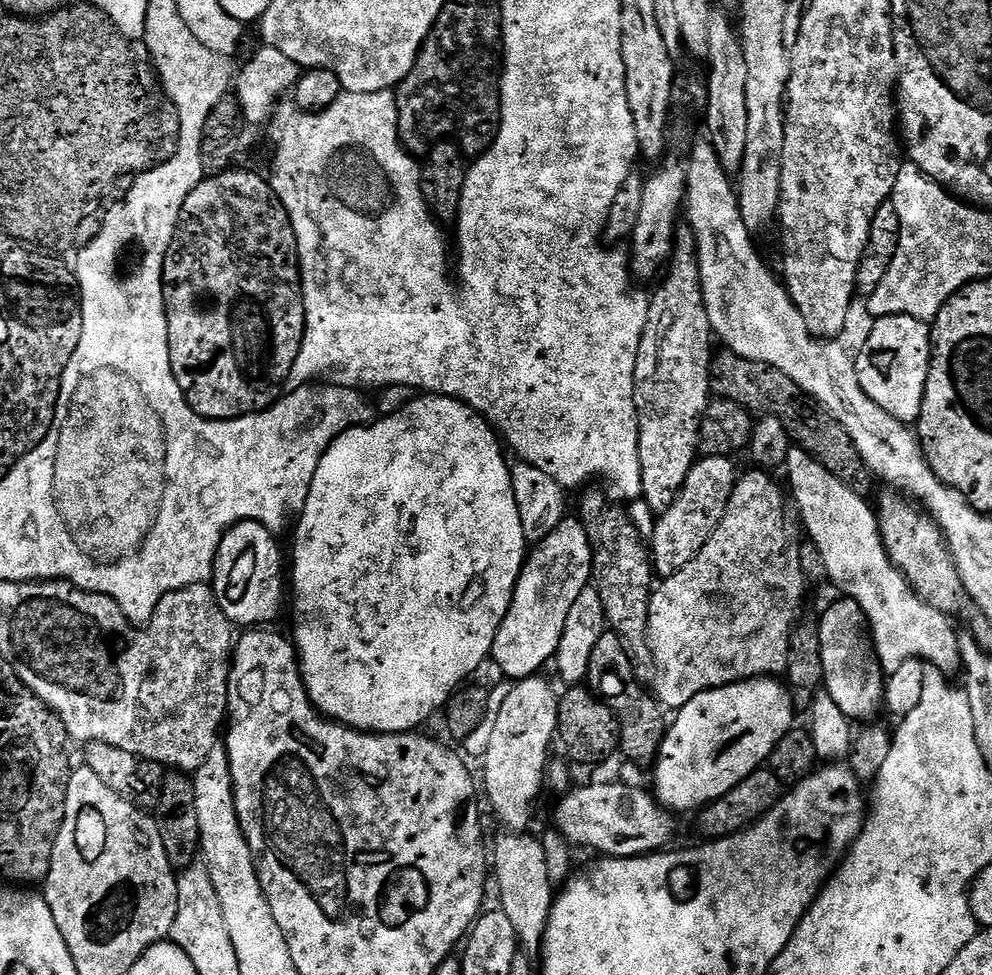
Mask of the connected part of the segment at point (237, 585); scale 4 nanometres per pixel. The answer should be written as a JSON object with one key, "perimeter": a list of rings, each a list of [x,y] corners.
{"perimeter":[[[244,520],[240,524],[234,524],[224,533],[222,542],[218,546],[216,565],[212,567],[210,587],[216,593],[218,606],[226,614],[226,618],[234,626],[268,626],[276,616],[280,603],[286,596],[286,568],[280,565],[280,548],[276,545],[277,537],[268,529],[263,528],[258,522]]]}

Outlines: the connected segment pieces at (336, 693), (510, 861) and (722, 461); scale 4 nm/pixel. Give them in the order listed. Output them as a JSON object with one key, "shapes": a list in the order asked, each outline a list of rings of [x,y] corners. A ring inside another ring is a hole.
{"shapes":[[[[431,394],[416,399],[394,414],[380,416],[371,424],[353,426],[340,433],[326,454],[322,454],[318,470],[314,470],[314,478],[306,490],[305,496],[308,497],[304,500],[304,509],[296,524],[296,537],[292,540],[290,592],[296,595],[294,647],[298,653],[304,688],[317,712],[357,732],[383,734],[419,729],[426,718],[437,712],[448,697],[467,681],[464,679],[468,675],[471,677],[478,672],[480,664],[492,655],[498,626],[502,626],[510,610],[512,592],[526,559],[526,541],[514,498],[512,468],[504,461],[506,452],[498,443],[497,433],[483,416],[477,416],[460,400]]],[[[504,834],[496,840],[496,888],[500,891],[499,911],[510,918],[510,923],[516,931],[516,939],[528,954],[539,953],[544,943],[544,931],[548,925],[548,915],[554,899],[554,885],[547,876],[546,859],[541,841],[528,834]]],[[[704,456],[693,464],[676,501],[659,513],[656,529],[650,540],[650,563],[657,577],[673,576],[706,546],[710,534],[726,514],[738,471],[727,456]]]]}

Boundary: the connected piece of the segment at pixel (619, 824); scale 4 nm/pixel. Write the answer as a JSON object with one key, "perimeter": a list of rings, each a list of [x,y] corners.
{"perimeter":[[[588,784],[585,788],[573,787],[571,790],[563,793],[559,797],[560,805],[556,808],[556,824],[555,827],[558,829],[561,836],[563,836],[568,844],[572,846],[577,846],[581,844],[584,848],[593,848],[594,851],[600,852],[596,854],[603,854],[608,858],[627,858],[629,856],[642,856],[645,854],[651,854],[658,852],[669,847],[668,844],[672,840],[672,835],[676,832],[676,824],[672,819],[674,819],[673,813],[671,811],[665,810],[656,803],[655,799],[647,791],[643,792],[640,788],[631,788],[628,784]]]}

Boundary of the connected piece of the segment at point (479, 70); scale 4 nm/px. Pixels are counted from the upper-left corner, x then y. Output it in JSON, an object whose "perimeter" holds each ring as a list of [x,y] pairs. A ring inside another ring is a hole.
{"perimeter":[[[440,32],[440,44],[425,40],[410,74],[406,74],[394,95],[400,142],[409,153],[424,154],[437,142],[452,141],[469,157],[475,158],[484,155],[500,131],[500,84],[492,84],[492,60],[488,60],[488,52],[484,52],[484,44],[480,44],[480,40],[472,40],[472,44],[456,44],[456,48],[452,48],[452,44],[444,44],[444,32]]]}

